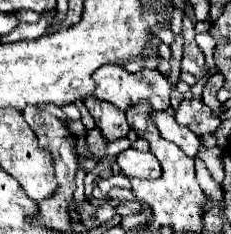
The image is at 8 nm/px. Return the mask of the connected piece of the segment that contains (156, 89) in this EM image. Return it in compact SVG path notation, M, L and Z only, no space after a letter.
M102 65L102 69L94 71L94 97L100 101L108 101L118 109L128 109L130 105L138 105L138 101L148 99L150 105L156 111L170 109L170 83L158 69L142 69L138 73L128 73L126 69L120 69L120 65Z

